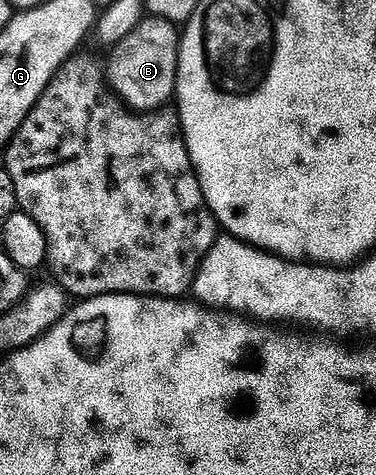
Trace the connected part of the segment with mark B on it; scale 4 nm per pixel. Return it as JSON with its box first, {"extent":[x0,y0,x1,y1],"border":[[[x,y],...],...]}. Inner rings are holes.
{"extent":[105,16,180,112],"border":[[[147,16],[137,28],[133,28],[133,32],[129,32],[129,36],[125,36],[125,40],[113,47],[105,78],[124,107],[135,112],[159,112],[167,106],[167,101],[175,98],[180,41],[180,31],[172,23]]]}

